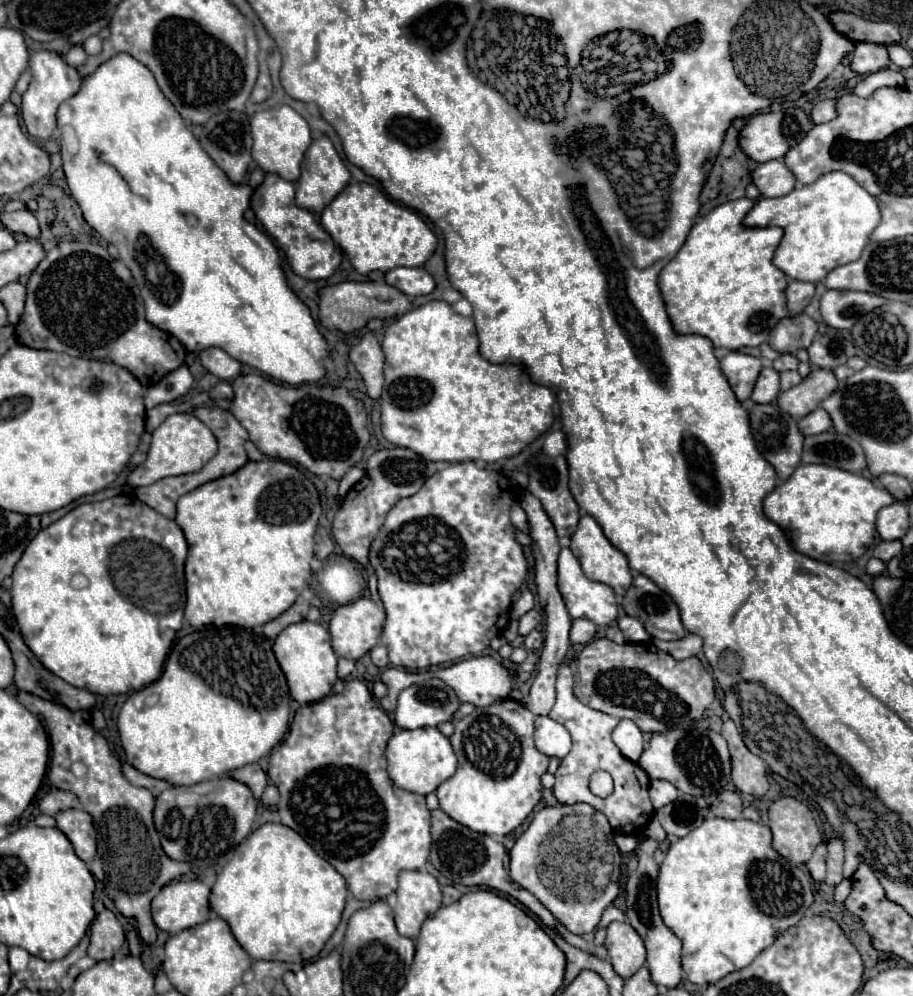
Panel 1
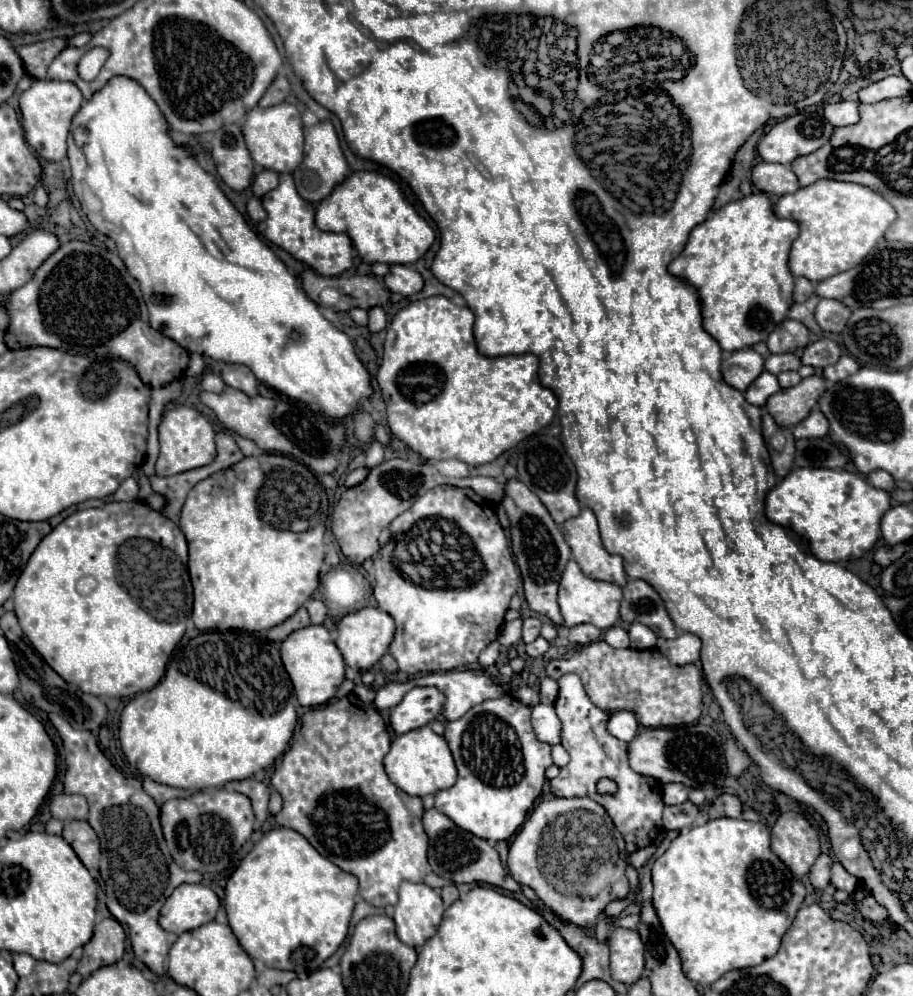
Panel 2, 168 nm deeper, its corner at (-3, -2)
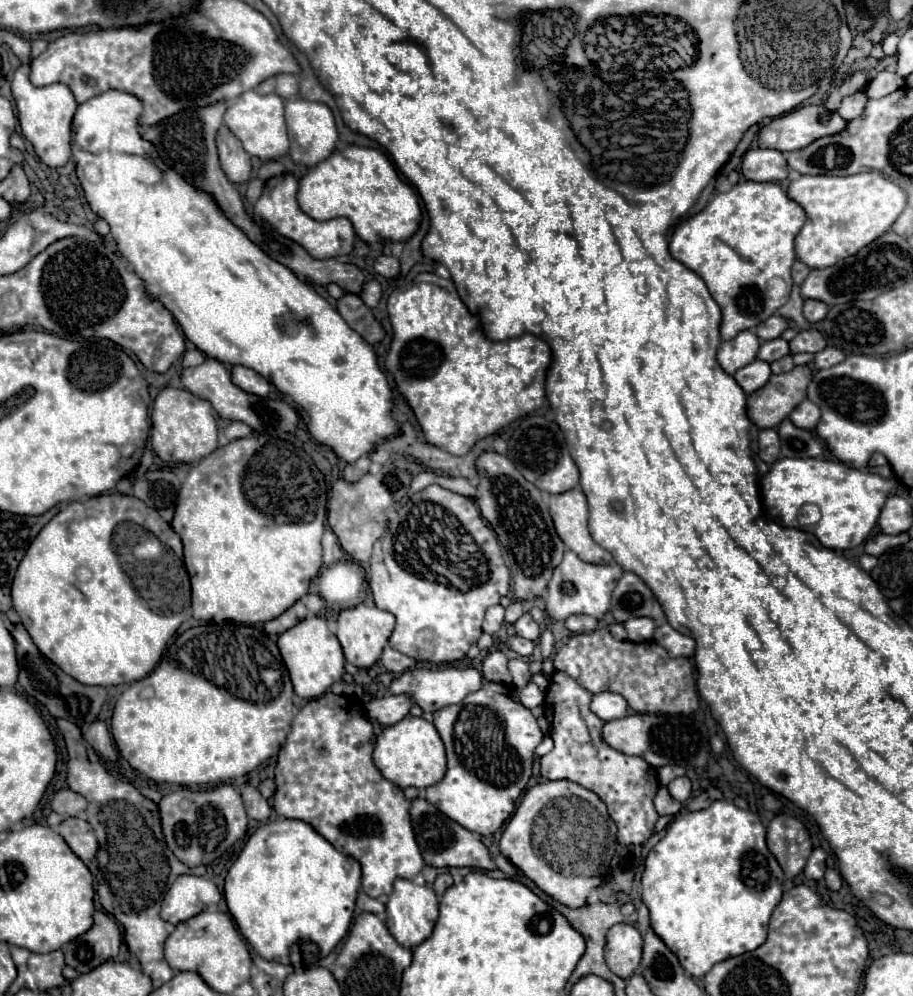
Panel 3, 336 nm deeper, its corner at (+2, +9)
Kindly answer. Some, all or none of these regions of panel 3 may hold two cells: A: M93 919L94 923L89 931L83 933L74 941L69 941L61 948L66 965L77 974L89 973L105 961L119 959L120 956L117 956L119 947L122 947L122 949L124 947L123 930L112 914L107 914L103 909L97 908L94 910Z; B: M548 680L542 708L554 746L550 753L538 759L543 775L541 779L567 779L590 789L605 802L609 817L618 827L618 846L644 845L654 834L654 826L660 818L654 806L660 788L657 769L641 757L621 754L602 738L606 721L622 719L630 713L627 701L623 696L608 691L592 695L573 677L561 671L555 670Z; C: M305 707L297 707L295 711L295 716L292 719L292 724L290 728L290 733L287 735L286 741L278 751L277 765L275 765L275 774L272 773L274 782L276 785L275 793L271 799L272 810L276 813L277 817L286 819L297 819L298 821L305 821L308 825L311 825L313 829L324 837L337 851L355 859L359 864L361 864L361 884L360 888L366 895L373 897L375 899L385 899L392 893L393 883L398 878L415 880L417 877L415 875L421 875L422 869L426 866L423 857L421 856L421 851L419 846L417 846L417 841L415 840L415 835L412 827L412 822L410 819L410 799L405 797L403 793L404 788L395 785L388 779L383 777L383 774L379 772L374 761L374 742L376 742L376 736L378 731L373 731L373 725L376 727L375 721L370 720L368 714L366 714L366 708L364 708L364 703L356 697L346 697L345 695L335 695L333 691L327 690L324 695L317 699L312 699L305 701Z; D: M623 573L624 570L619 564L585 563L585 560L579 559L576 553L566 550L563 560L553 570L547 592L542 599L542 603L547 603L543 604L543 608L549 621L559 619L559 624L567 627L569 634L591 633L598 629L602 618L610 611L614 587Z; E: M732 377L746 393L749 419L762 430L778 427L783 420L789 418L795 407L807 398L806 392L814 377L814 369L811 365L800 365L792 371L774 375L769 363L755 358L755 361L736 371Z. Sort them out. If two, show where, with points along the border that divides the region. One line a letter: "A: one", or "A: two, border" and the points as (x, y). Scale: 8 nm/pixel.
A: one
B: two, border (592, 695), (589, 706), (590, 710), (604, 722)
C: one
D: two, border (600, 621), (589, 614), (571, 614), (561, 623)
E: two, border (771, 373), (759, 388), (747, 396)

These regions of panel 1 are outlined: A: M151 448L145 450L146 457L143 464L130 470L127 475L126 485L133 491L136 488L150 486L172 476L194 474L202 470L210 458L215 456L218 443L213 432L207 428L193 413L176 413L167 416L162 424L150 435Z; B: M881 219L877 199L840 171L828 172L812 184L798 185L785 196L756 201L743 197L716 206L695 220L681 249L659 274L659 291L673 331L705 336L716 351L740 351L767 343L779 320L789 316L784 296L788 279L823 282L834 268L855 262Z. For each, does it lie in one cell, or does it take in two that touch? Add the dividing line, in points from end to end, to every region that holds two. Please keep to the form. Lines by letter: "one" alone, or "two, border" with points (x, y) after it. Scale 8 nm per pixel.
A: one
B: two, border (754, 201), (742, 222), (749, 227), (777, 226), (782, 230), (771, 260), (788, 278)

